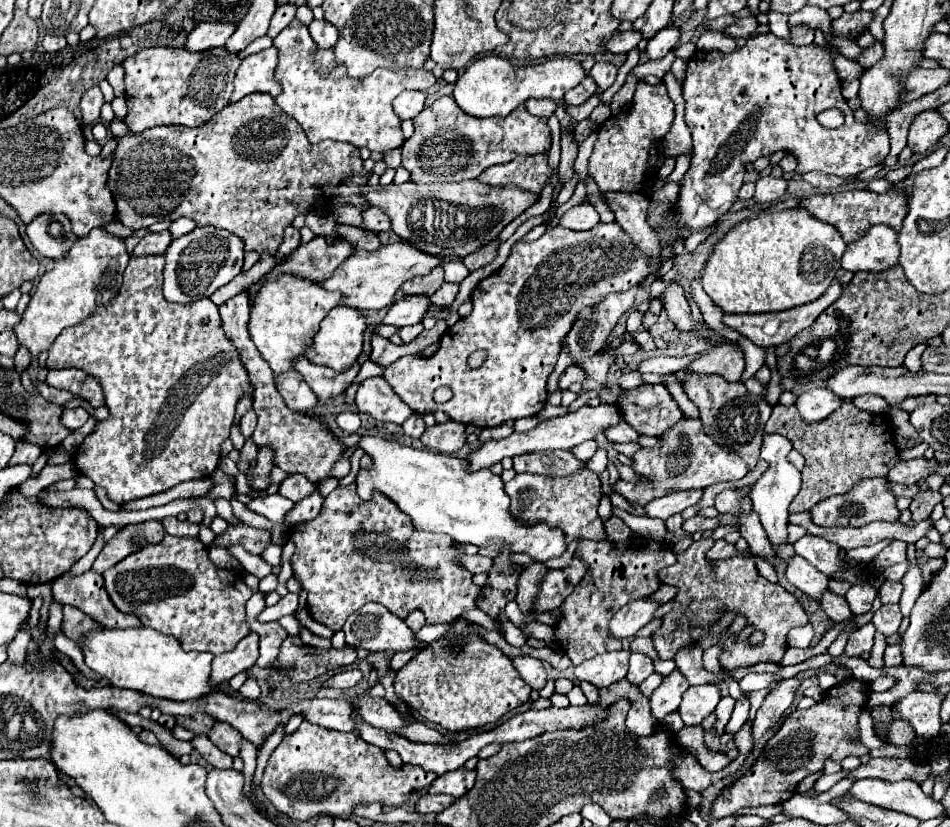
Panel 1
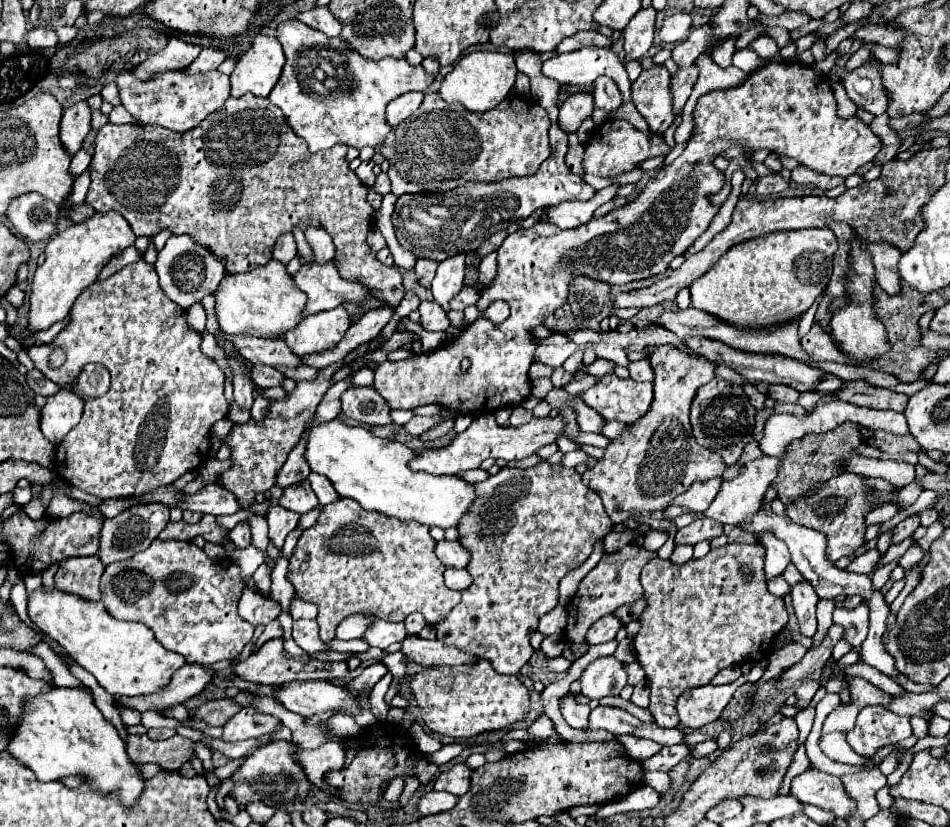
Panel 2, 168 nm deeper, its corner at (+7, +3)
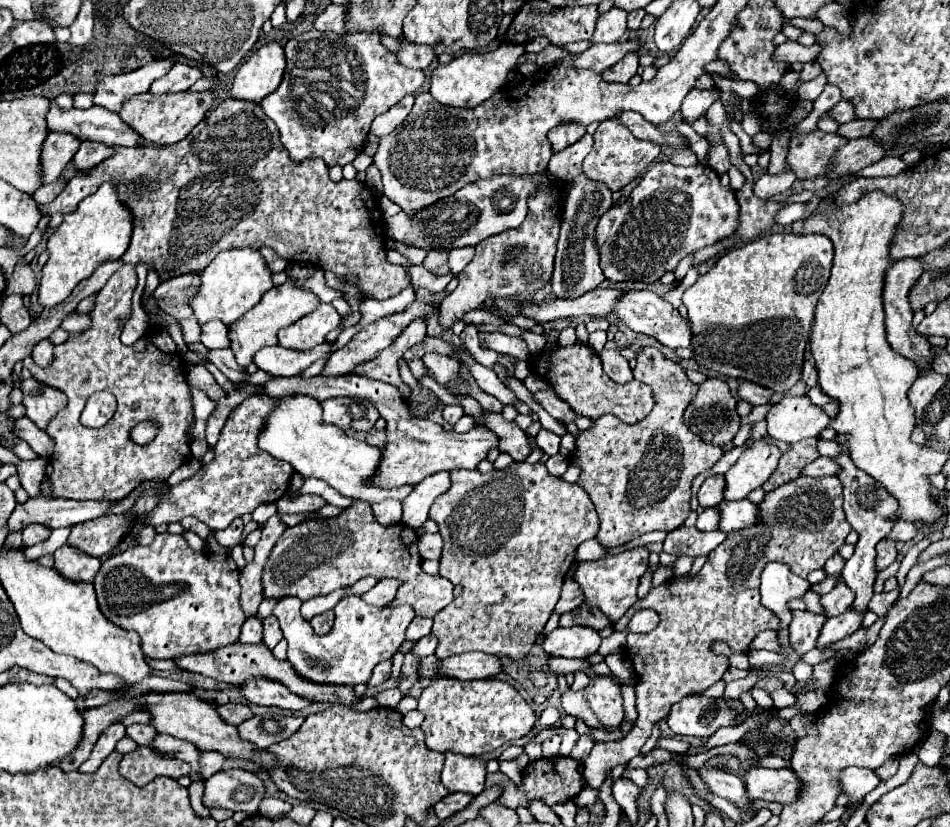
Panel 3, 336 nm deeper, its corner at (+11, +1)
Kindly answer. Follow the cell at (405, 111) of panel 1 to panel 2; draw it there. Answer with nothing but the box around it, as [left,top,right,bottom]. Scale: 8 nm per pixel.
[386,91,422,127]

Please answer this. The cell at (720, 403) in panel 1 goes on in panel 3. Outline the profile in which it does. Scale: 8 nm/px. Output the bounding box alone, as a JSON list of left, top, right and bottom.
[684,377,740,447]

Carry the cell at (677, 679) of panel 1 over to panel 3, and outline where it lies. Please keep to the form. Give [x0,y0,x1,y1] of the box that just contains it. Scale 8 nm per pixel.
[584,477,852,789]

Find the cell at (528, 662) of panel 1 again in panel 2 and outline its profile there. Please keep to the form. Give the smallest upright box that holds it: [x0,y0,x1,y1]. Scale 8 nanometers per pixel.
[436,461,612,675]

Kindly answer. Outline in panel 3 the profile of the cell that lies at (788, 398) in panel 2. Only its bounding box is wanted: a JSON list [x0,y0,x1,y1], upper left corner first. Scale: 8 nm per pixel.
[738,381,772,405]

